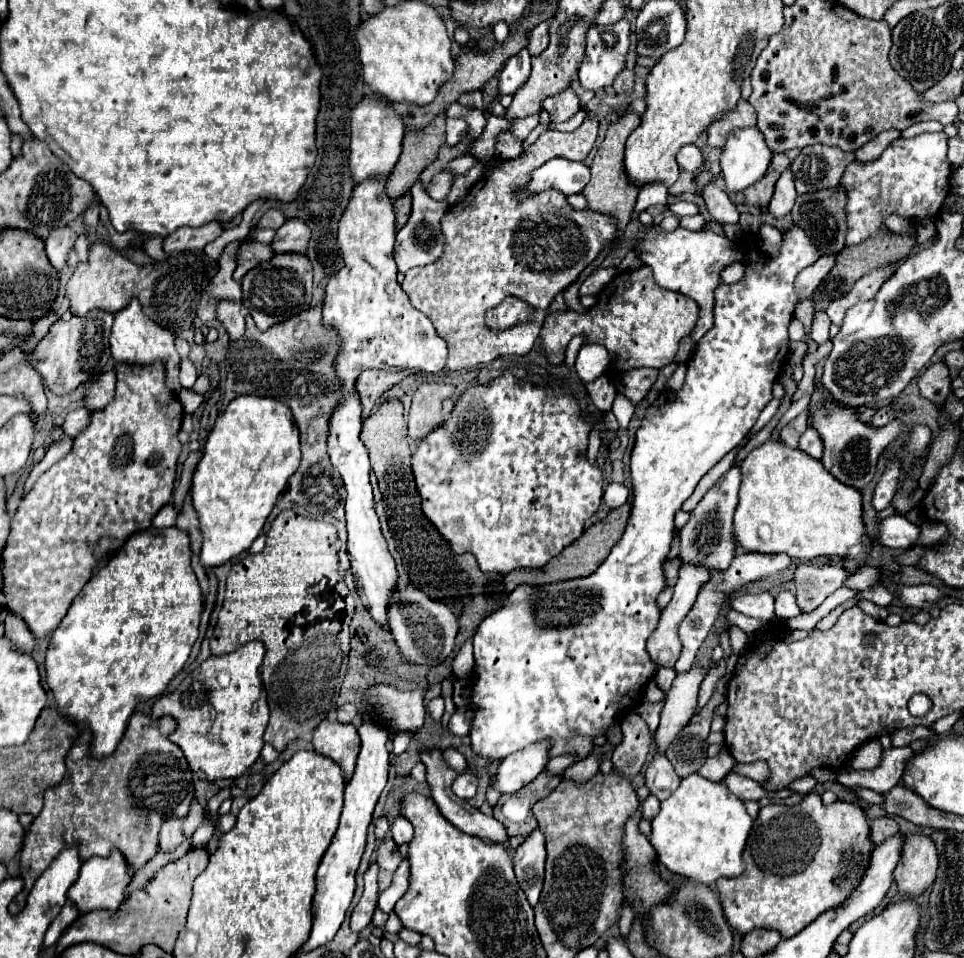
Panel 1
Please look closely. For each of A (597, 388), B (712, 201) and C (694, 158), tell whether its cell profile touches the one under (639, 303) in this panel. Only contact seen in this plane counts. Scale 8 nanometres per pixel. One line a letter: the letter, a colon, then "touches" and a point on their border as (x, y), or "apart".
A: touches (610, 379)
B: apart
C: apart

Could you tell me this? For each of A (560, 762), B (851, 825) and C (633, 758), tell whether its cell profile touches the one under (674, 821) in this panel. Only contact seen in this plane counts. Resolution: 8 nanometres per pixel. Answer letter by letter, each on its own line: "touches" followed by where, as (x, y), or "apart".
A: apart
B: touches (742, 858)
C: apart

